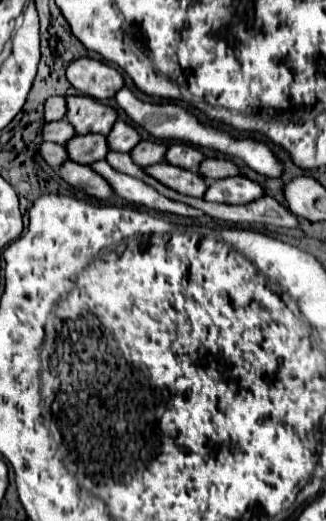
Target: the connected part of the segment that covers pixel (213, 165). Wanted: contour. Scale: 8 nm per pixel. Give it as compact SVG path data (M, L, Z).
M207 158L199 164L197 168L199 176L203 176L207 182L211 180L219 180L219 178L227 178L227 176L235 176L239 174L239 168L229 162L229 160L217 160L217 158Z

